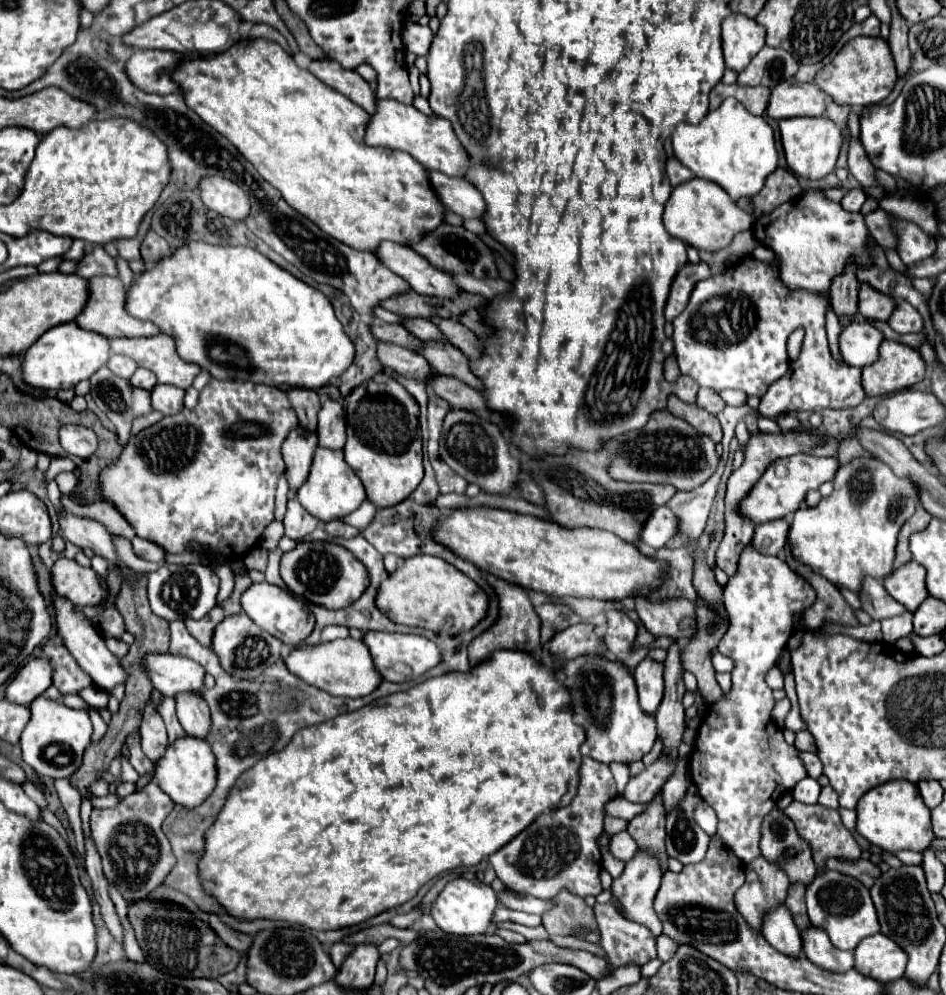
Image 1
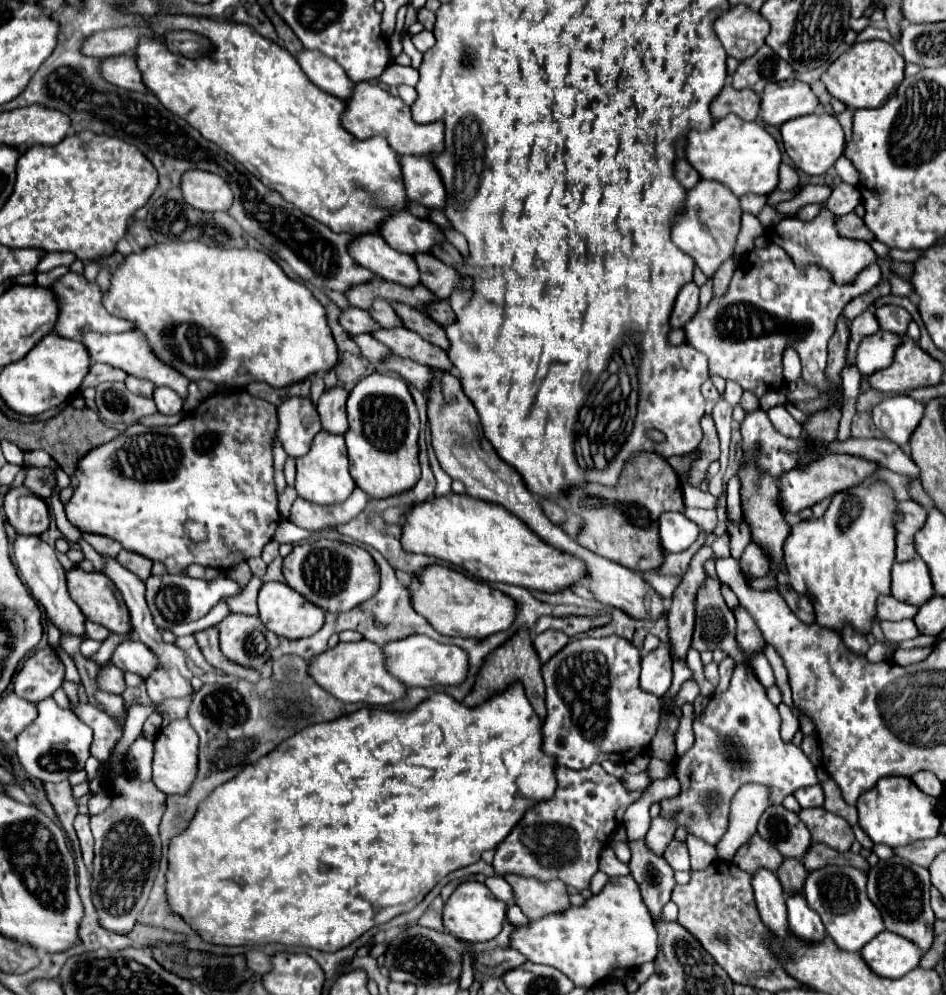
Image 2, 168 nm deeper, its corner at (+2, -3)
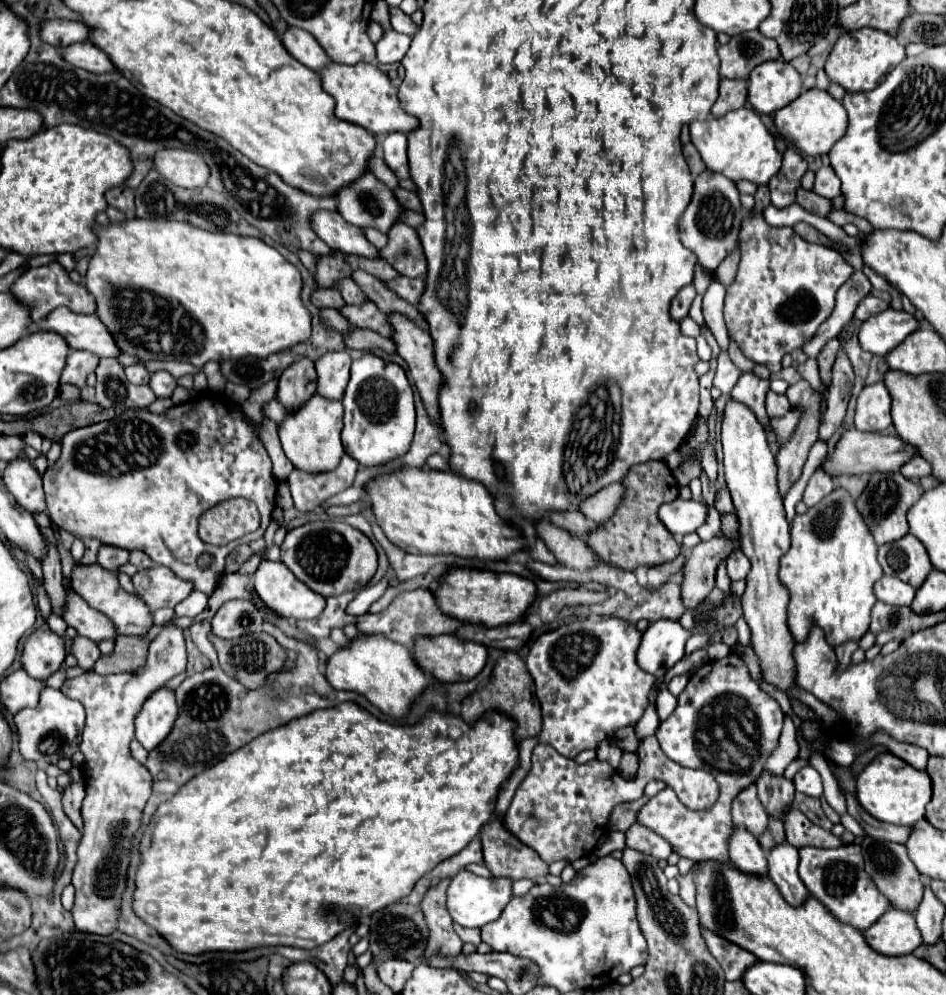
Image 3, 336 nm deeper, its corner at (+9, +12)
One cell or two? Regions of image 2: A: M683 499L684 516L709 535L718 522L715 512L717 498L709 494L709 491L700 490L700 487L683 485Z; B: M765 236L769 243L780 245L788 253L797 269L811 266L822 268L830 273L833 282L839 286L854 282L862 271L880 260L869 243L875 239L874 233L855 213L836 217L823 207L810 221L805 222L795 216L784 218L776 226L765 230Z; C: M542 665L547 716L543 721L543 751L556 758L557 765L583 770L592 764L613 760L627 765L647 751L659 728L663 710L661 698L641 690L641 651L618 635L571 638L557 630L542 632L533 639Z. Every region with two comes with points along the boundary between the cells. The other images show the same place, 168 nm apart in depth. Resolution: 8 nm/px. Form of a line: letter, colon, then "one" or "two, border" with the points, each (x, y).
A: two, border (685, 507), (687, 505), (703, 508), (712, 507), (714, 509)
B: two, border (837, 217), (835, 221), (836, 230), (841, 235), (845, 238), (863, 239), (868, 243)
C: two, border (572, 638), (558, 651), (543, 663)

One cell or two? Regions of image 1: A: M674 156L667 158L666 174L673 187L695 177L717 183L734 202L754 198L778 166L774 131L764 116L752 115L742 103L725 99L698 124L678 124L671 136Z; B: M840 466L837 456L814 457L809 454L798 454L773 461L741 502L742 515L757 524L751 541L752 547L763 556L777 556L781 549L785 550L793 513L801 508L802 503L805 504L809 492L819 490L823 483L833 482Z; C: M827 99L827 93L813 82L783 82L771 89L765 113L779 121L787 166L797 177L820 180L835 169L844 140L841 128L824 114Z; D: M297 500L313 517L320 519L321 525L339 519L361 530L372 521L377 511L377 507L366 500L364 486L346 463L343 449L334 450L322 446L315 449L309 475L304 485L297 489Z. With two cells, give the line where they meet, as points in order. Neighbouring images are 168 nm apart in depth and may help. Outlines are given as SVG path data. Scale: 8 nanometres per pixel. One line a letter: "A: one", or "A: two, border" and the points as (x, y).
A: two, border (674, 156), (685, 165), (696, 176)
B: two, border (789, 519), (770, 520), (757, 524)
C: two, border (824, 116), (794, 116), (782, 118), (779, 121)
D: two, border (365, 500), (352, 512), (348, 512), (341, 520)

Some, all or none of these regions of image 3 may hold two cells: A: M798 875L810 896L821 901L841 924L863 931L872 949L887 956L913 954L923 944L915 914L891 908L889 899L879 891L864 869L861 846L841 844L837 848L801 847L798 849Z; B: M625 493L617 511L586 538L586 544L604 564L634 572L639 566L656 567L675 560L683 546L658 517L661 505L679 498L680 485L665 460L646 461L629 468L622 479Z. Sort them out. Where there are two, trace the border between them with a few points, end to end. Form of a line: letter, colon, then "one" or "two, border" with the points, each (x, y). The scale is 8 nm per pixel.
A: two, border (890, 908), (876, 921), (863, 931)
B: one

